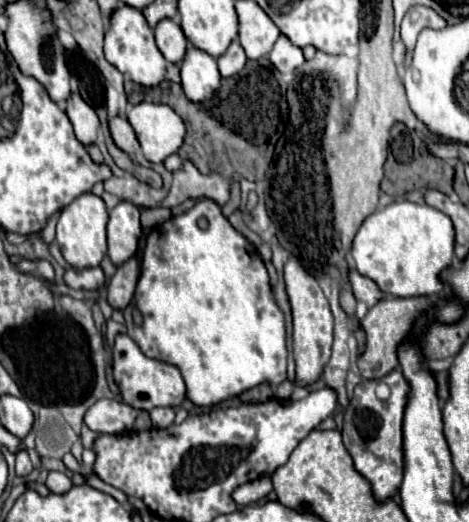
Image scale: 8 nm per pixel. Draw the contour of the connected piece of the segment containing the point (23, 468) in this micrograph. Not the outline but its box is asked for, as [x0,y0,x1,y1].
[16,452,32,476]

